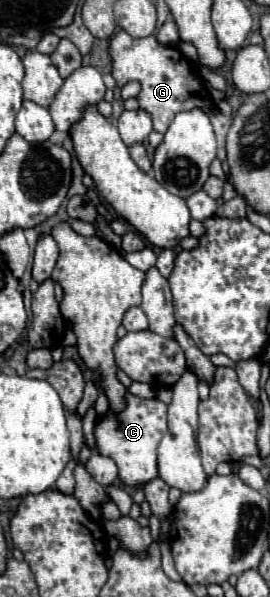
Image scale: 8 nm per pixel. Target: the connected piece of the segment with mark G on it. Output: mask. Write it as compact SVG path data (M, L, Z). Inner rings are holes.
M124 30L116 32L110 38L110 56L112 56L112 76L116 80L118 86L124 86L126 82L140 82L142 90L138 94L138 102L142 110L148 110L152 114L152 122L154 122L154 130L158 132L166 132L172 118L180 112L180 110L192 110L192 108L202 108L204 112L212 114L214 106L208 98L206 90L198 90L198 92L186 92L188 86L188 74L194 74L194 68L180 52L178 48L170 48L170 46L162 46L156 36L146 36L146 38L132 38L128 36ZM180 68L190 68L188 72L180 74Z

